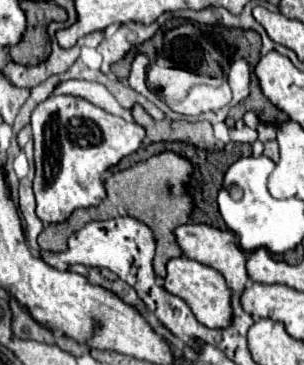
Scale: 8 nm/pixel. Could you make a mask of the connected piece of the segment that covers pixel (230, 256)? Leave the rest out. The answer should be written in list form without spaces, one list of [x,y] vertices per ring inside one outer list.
[[[182,224],[174,230],[178,246],[186,252],[188,258],[194,258],[195,261],[202,262],[214,270],[218,270],[224,278],[228,288],[232,290],[232,304],[240,304],[240,294],[249,283],[249,277],[246,271],[247,255],[242,248],[238,248],[238,242],[234,240],[232,232],[218,230],[214,226],[206,224]]]

